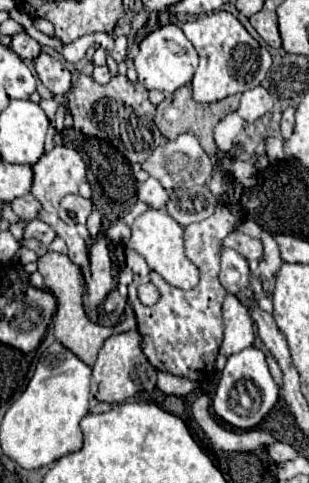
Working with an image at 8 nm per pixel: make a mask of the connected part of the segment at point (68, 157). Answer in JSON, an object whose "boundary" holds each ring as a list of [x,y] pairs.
{"boundary":[[[55,146],[51,152],[43,154],[31,168],[33,168],[31,194],[43,204],[43,210],[41,210],[39,218],[55,228],[55,224],[63,224],[61,218],[57,216],[61,198],[67,196],[67,194],[75,194],[81,180],[85,180],[85,162],[83,162],[83,158],[79,156],[77,150],[67,148],[67,146]]]}

